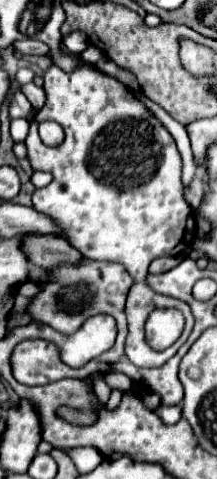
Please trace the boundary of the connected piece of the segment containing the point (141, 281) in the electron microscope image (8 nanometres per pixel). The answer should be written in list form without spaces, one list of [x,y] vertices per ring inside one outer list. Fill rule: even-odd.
[[[52,65],[44,73],[44,91],[48,99],[30,123],[26,149],[32,169],[52,173],[54,181],[34,191],[34,209],[48,213],[72,237],[72,245],[84,257],[116,261],[128,269],[136,283],[126,301],[130,331],[126,355],[138,367],[160,367],[184,345],[194,325],[190,307],[184,301],[158,295],[146,285],[148,265],[160,255],[186,253],[196,235],[196,217],[184,199],[184,185],[180,183],[182,159],[176,143],[162,123],[122,83],[88,67],[64,73]],[[46,119],[60,123],[66,133],[58,147],[46,147],[38,137],[38,125]],[[118,169],[124,173],[116,175]],[[166,307],[174,307],[186,317],[184,335],[172,347],[154,351],[146,343],[144,323],[154,309]]]

